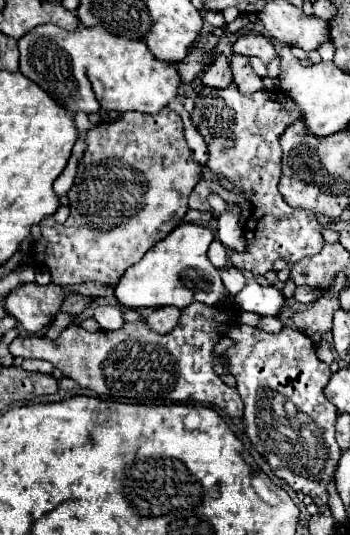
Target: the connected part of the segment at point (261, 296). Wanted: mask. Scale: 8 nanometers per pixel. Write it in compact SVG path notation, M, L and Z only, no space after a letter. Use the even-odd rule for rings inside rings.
M247 273L247 285L235 295L235 301L243 311L253 311L259 315L277 315L285 303L283 293L275 285L259 285L253 281L253 275Z

